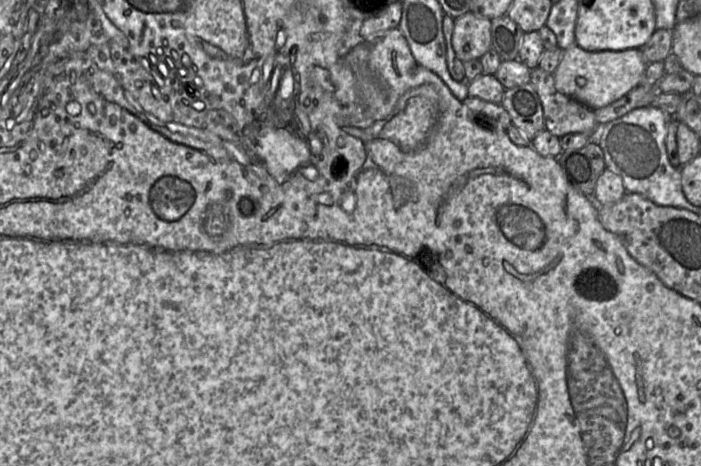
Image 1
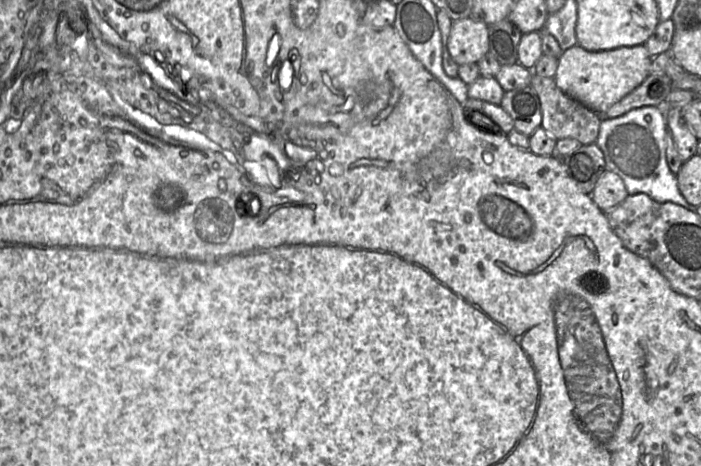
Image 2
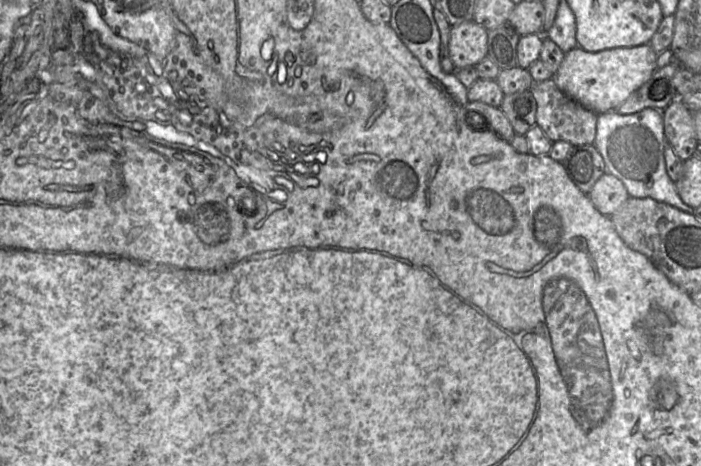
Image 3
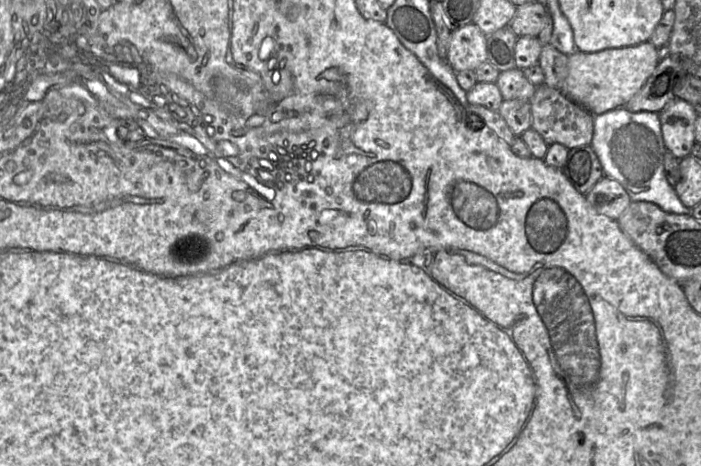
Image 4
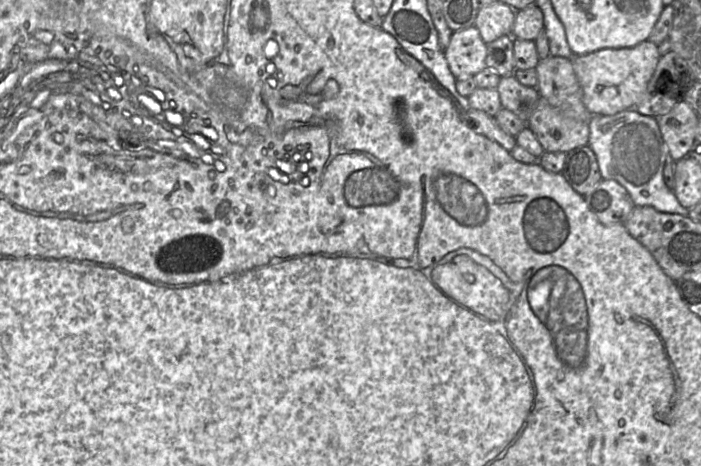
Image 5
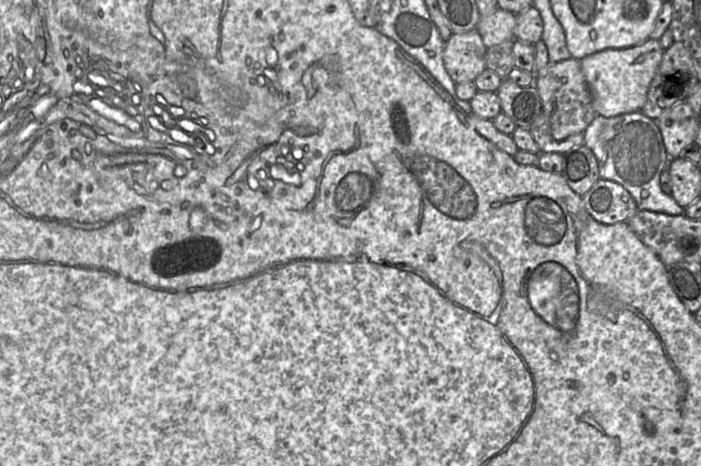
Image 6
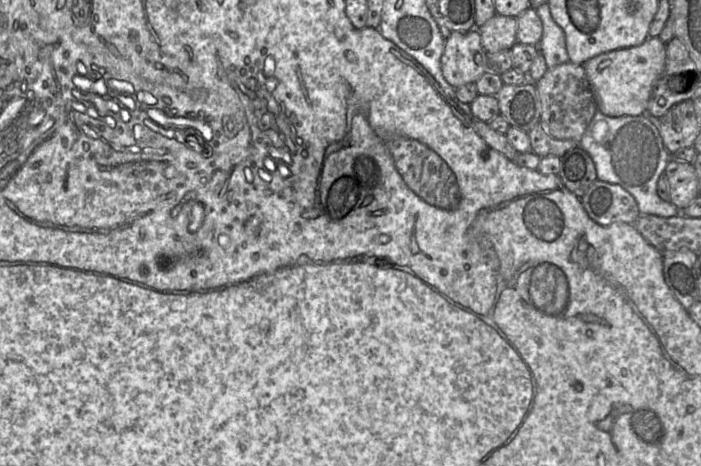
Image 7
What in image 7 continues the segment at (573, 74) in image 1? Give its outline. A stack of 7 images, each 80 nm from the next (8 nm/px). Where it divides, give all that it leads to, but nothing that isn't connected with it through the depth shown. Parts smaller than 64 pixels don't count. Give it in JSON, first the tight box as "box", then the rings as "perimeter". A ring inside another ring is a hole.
{"box":[583,36,666,117],"perimeter":[[[659,36],[647,38],[641,45],[612,50],[588,59],[583,67],[594,94],[597,109],[610,117],[646,114],[655,81],[666,61],[666,43]]]}

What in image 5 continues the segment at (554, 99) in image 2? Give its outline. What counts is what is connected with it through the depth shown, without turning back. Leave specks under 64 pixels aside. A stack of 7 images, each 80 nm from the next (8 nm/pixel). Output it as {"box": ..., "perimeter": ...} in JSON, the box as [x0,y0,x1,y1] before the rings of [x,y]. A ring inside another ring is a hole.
{"box":[527,97,589,152],"perimeter":[[[540,97],[527,127],[536,136],[544,152],[569,152],[586,146],[589,141],[589,123],[565,117],[560,109]]]}

